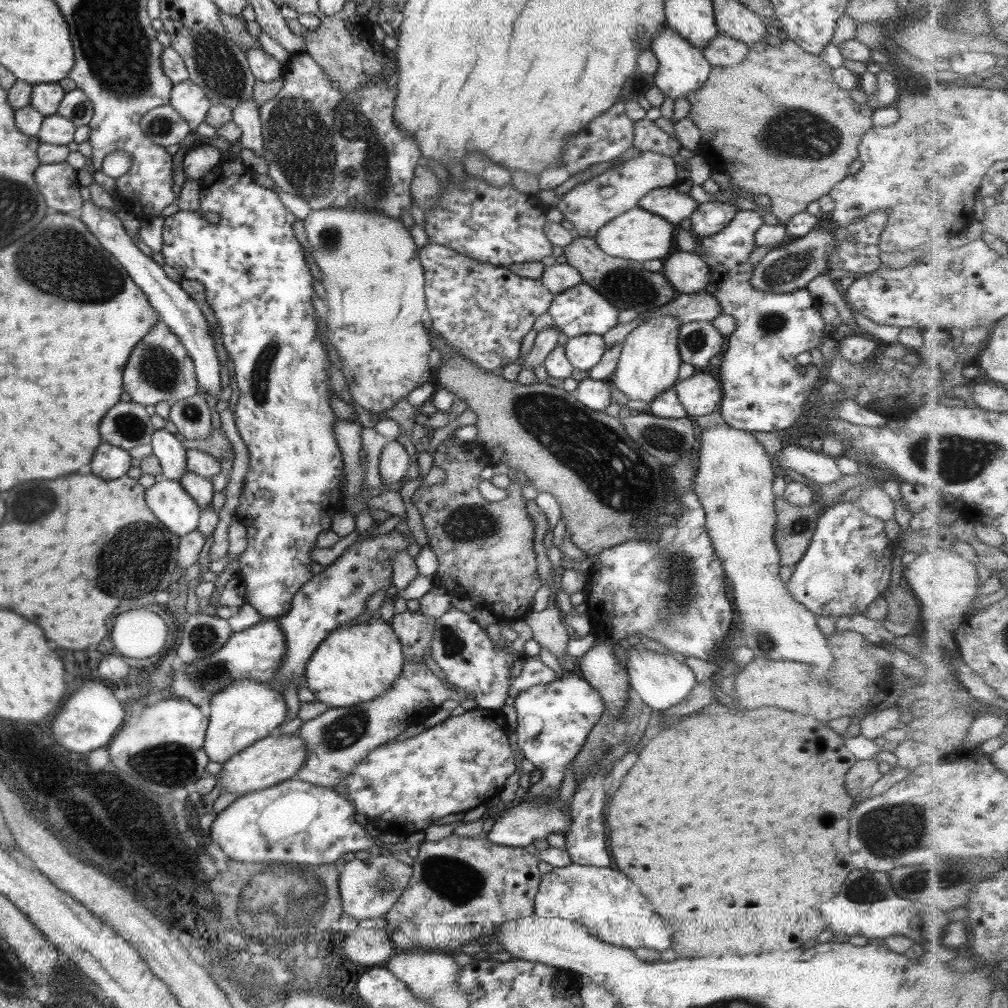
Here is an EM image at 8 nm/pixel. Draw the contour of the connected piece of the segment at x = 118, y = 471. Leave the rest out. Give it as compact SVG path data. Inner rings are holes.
M100 444L96 448L94 460L92 460L92 474L96 474L104 480L112 480L126 475L130 470L130 454L127 450L112 446L111 444Z

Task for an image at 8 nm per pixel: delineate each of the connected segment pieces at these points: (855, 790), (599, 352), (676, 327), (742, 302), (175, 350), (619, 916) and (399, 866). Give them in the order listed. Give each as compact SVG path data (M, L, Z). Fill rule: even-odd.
M859 760L844 776L844 787L852 798L860 798L862 794L868 796L868 790L882 775L876 760Z
M584 334L569 338L563 348L574 369L589 372L596 364L600 363L607 346L599 335Z
M674 315L650 317L647 322L636 326L623 343L623 350L612 382L630 400L651 404L658 394L674 387L682 360L678 347L681 323Z
M738 209L736 216L732 218L720 232L704 237L701 244L696 244L694 252L700 254L704 250L706 263L710 268L710 282L706 285L706 291L718 299L720 314L731 314L736 319L736 330L727 338L724 358L720 366L720 385L723 391L722 401L718 407L722 420L732 428L746 432L776 432L790 428L802 414L804 405L808 402L810 393L819 389L822 383L821 370L814 364L801 366L796 357L803 353L820 349L820 339L831 337L824 331L824 322L820 312L821 303L812 298L812 294L806 288L798 288L786 294L768 294L762 290L756 290L752 286L752 251L756 248L756 230L764 224L764 218L760 210Z
M161 320L134 346L124 370L124 392L142 406L156 406L166 401L174 403L200 392L194 361L176 334Z
M570 864L541 874L534 910L540 917L562 917L579 922L596 938L624 949L671 950L672 947L668 922L654 911L638 886L611 867Z
M384 852L369 859L370 862L365 862L363 855L346 861L338 880L343 914L350 915L357 921L378 916L386 918L386 913L392 910L392 906L408 887L413 873L412 868L405 864L405 859L394 853Z

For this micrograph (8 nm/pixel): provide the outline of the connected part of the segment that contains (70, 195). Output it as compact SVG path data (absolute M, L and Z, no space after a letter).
M66 161L41 164L35 170L35 179L50 211L77 214L82 208L85 200L80 195L77 170Z

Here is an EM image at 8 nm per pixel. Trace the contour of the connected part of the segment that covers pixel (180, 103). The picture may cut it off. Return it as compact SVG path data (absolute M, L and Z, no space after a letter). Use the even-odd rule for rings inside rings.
M190 79L173 85L172 92L170 92L170 102L168 103L188 122L192 131L182 140L182 143L189 146L196 139L202 137L195 131L202 122L205 122L208 108L212 104L210 104L206 93L200 86L194 84Z

